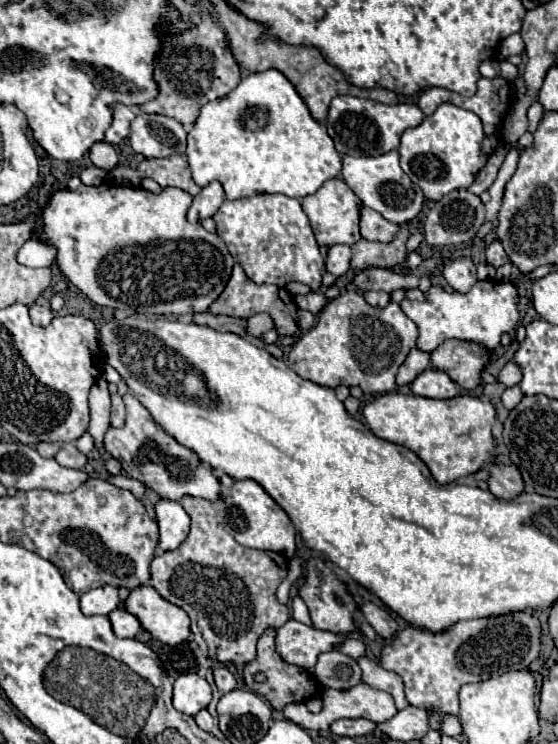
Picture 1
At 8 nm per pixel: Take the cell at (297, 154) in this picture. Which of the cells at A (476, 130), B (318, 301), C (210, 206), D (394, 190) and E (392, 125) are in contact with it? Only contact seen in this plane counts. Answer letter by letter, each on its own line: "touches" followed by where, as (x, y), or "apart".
A: apart
B: apart
C: touches (220, 184)
D: touches (341, 166)
E: touches (332, 140)

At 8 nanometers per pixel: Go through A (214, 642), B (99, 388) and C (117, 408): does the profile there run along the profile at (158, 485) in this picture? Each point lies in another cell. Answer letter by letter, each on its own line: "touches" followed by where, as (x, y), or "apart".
A: touches (200, 498)
B: touches (104, 435)
C: touches (125, 415)

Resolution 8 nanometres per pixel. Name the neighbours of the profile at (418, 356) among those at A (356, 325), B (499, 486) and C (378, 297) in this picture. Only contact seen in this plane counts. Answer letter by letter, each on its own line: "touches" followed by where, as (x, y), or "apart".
A: touches (400, 365)
B: apart
C: apart

